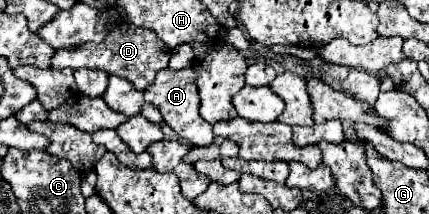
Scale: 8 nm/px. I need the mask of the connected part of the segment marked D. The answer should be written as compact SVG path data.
M121 24L119 28L115 28L113 36L107 36L101 44L83 44L81 48L61 48L55 50L53 58L51 58L51 66L61 70L61 68L99 68L107 74L115 74L121 76L125 80L129 80L137 90L145 90L149 88L149 84L153 84L155 74L159 70L163 70L169 62L171 56L171 48L167 44L161 44L161 40L157 40L155 32L149 32L147 28L137 28L135 24Z

